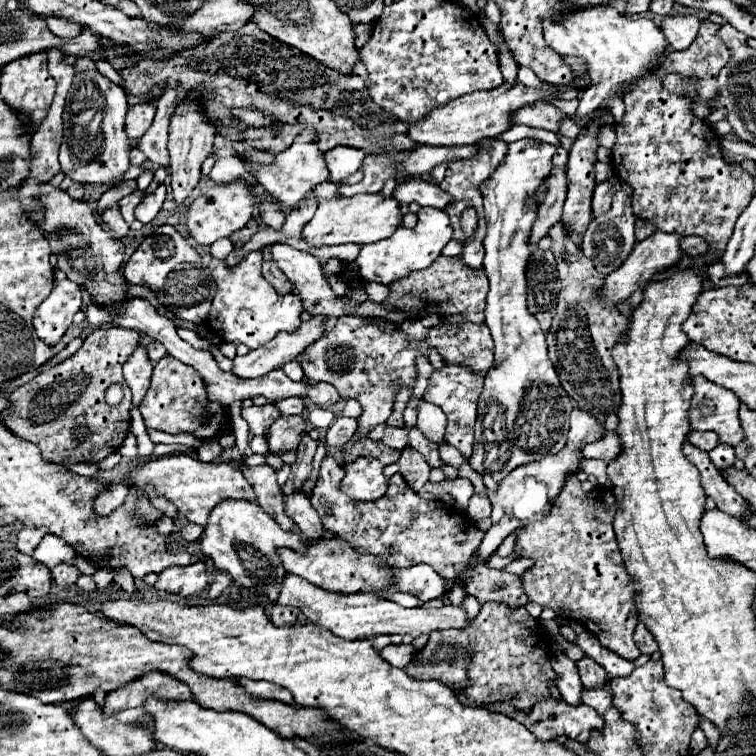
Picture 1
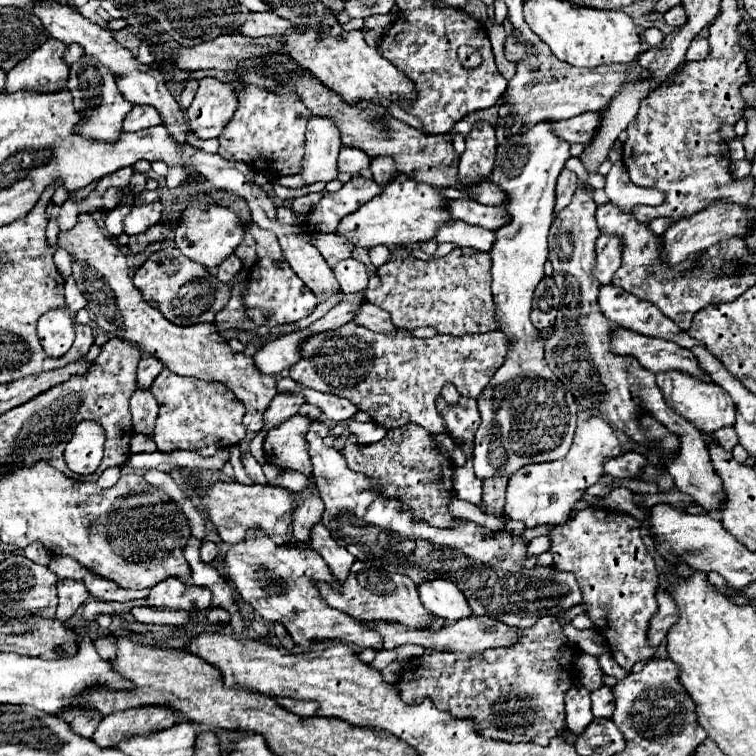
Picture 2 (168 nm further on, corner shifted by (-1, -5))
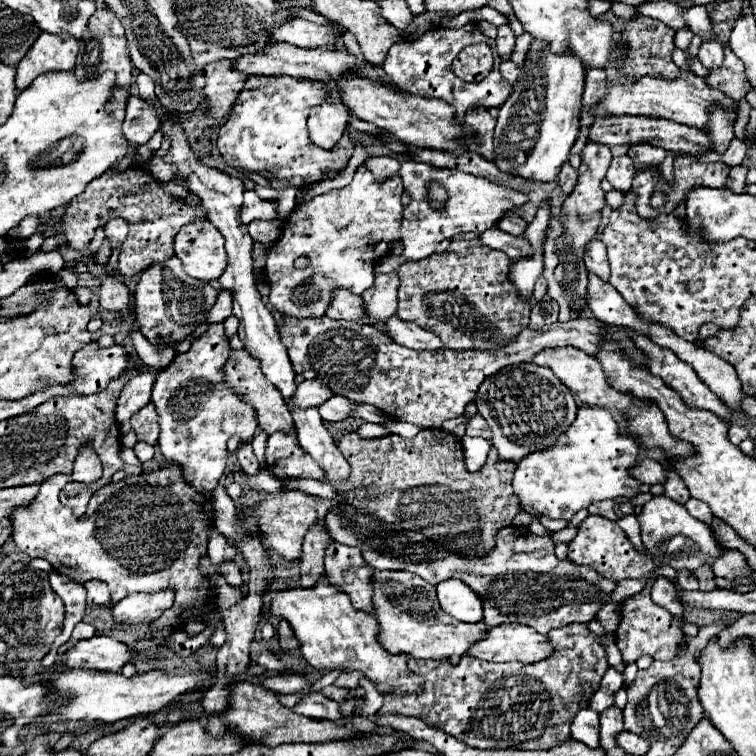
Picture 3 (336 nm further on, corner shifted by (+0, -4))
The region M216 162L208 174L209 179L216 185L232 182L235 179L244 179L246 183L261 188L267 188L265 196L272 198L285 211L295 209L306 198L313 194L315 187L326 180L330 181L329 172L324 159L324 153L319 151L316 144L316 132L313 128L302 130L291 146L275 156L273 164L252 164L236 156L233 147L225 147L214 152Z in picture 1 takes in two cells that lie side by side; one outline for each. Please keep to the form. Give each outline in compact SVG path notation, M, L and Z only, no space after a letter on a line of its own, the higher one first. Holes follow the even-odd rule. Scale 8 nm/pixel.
M313 128L302 130L291 146L275 156L273 164L252 164L242 160L250 173L255 175L259 188L267 188L265 196L272 198L285 211L295 209L306 198L313 194L315 187L326 180L330 181L324 153L316 144L316 132Z
M225 147L214 152L216 162L208 174L209 179L216 185L232 182L235 179L244 179L246 183L258 186L255 175L247 170L242 158L236 156L233 147Z

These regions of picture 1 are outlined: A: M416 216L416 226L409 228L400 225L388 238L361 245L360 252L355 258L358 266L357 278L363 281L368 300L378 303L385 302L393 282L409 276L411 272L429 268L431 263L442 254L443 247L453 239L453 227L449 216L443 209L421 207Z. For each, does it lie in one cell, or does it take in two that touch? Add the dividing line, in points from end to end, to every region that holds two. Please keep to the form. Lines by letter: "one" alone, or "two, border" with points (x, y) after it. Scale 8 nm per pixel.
A: two, border (363, 282), (365, 280), (379, 281), (389, 285)

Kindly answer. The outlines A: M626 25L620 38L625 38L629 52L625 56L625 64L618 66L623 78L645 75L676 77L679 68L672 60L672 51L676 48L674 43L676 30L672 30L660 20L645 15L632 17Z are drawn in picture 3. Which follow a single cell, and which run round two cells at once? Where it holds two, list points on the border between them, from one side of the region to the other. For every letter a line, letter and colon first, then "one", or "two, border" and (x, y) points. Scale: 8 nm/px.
A: one

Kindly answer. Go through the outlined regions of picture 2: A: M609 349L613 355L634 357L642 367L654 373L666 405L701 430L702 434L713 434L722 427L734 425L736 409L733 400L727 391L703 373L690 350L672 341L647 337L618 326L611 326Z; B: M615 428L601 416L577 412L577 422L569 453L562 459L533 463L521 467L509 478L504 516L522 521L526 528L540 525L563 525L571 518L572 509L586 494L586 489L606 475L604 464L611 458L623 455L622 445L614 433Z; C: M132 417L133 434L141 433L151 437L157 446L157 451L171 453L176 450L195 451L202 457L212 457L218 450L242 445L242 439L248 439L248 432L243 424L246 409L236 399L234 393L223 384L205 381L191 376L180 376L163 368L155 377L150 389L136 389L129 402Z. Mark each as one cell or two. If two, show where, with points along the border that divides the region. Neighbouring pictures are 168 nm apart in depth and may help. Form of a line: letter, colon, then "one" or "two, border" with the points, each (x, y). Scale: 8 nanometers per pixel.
A: two, border (655, 374), (658, 371), (676, 370), (710, 382)
B: one
C: two, border (150, 389), (149, 391), (158, 406), (158, 414), (154, 421), (152, 437)

